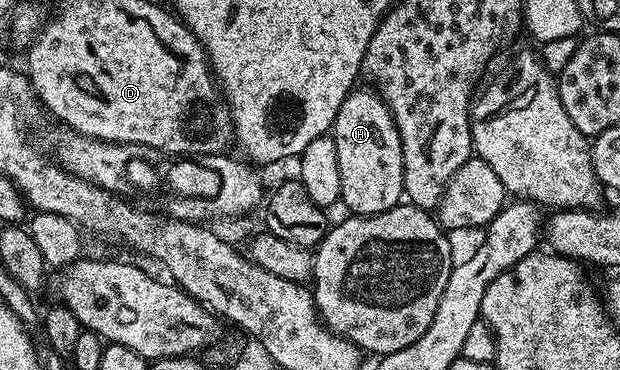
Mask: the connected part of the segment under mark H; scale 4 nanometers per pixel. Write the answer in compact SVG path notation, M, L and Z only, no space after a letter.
M356 87L341 103L333 126L333 136L337 143L337 167L341 167L341 201L347 204L352 214L368 217L381 211L389 211L404 200L403 192L403 152L401 139L395 126L393 115L383 98L374 88Z

